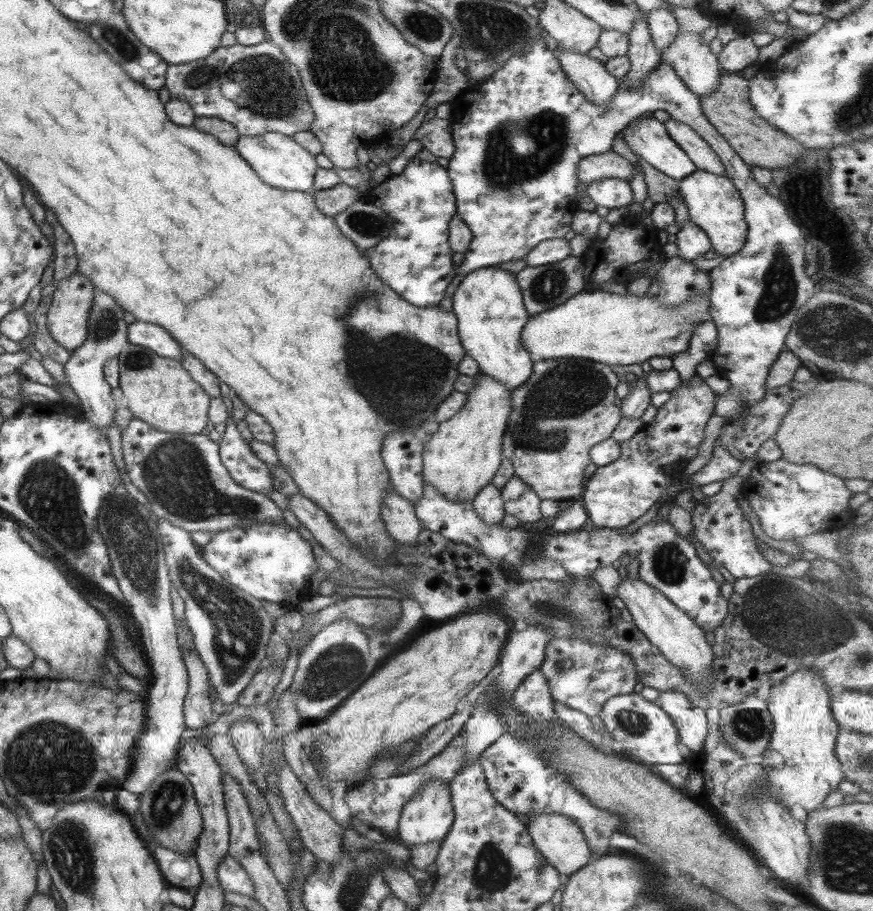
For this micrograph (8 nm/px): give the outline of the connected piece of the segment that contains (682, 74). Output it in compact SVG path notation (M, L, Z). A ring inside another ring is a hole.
M678 30L660 55L699 98L716 87L718 76L721 75L720 66L716 55L709 49L709 43L701 39L701 34Z

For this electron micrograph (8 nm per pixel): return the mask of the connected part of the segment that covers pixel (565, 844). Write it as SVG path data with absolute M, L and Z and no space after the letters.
M537 814L527 820L527 829L535 849L549 865L553 866L557 874L569 876L589 862L593 856L583 838L577 824L565 816L551 816L551 814Z

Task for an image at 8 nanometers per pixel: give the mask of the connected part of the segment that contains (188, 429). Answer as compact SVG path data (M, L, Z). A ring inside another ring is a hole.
M128 344L117 356L118 362L118 388L127 398L127 409L139 420L146 422L155 430L165 433L199 434L203 430L208 418L206 412L209 396L201 389L199 384L181 367L180 362L169 358L156 356L151 350L141 346Z

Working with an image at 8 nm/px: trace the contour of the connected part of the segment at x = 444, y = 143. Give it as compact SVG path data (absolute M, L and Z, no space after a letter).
M446 120L422 122L413 139L419 140L422 148L429 150L434 156L448 159L454 149L450 128L451 124Z

